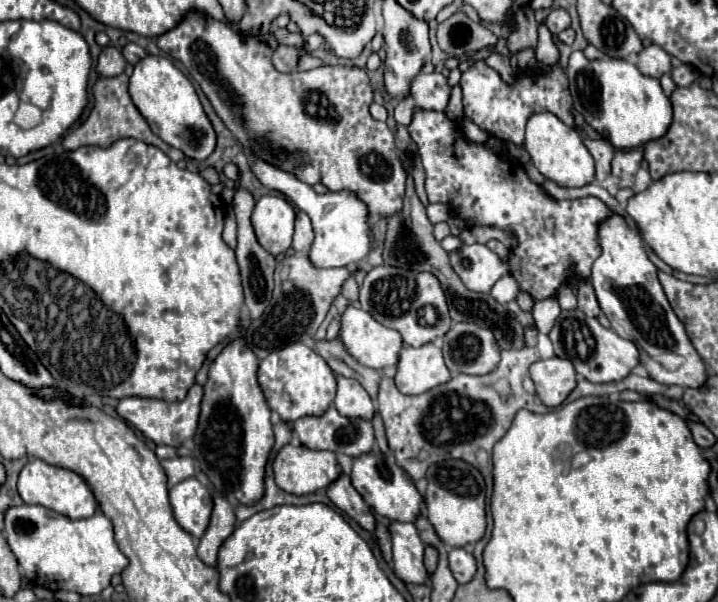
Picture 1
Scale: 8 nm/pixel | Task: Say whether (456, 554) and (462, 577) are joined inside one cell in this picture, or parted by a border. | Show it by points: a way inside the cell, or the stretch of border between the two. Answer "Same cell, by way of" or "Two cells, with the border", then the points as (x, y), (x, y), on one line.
Same cell, by way of (463, 557), (466, 577)

